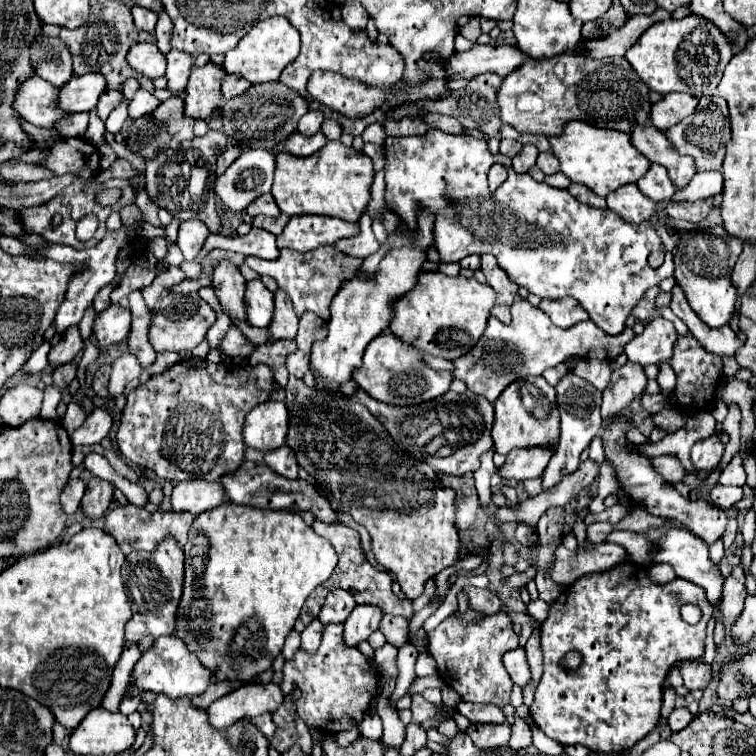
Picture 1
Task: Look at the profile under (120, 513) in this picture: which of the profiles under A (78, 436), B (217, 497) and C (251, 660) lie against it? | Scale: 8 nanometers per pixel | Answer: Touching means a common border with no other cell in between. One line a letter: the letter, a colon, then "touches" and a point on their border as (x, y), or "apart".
A: apart
B: touches (183, 512)
C: touches (188, 530)

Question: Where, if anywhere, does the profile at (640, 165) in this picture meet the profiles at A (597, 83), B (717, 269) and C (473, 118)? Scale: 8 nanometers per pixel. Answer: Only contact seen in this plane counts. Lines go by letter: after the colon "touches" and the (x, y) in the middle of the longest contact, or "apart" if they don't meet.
A: touches (590, 125)
B: apart
C: touches (549, 143)

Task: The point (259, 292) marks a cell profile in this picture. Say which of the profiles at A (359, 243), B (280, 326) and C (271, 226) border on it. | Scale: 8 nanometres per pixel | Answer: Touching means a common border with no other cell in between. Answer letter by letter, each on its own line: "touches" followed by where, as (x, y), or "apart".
A: apart
B: touches (273, 309)
C: apart

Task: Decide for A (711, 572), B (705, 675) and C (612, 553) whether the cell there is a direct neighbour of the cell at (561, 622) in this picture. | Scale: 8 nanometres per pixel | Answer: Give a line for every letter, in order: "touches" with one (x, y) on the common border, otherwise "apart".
A: touches (700, 587)
B: touches (688, 659)
C: touches (600, 572)

